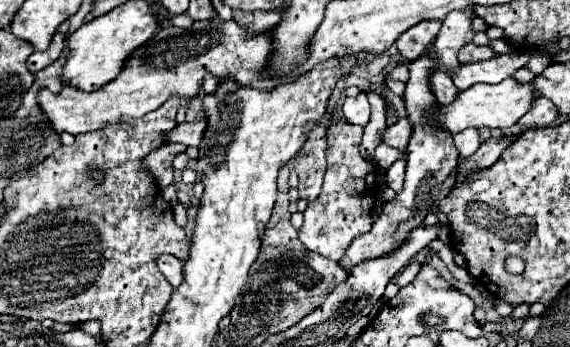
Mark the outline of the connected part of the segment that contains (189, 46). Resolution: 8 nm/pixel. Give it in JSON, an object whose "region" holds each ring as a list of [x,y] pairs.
{"region":[[[219,16],[213,20],[195,22],[189,30],[167,26],[161,28],[147,44],[139,46],[123,64],[119,76],[95,92],[79,90],[71,84],[63,84],[59,94],[41,88],[37,92],[37,102],[41,112],[47,116],[55,132],[81,134],[99,130],[109,122],[127,122],[131,118],[141,118],[147,112],[157,110],[171,94],[179,94],[185,100],[191,100],[201,88],[205,72],[211,72],[215,78],[233,76],[239,84],[251,84],[261,90],[271,90],[275,80],[261,76],[263,64],[271,54],[271,42],[267,34],[247,36],[247,32],[235,24],[235,20],[223,22]]]}

